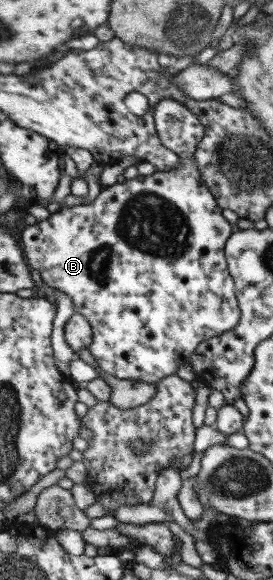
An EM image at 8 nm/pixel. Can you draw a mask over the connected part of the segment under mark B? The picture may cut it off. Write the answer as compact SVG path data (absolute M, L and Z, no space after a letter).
M166 98L157 103L155 120L159 139L163 146L175 152L183 161L173 171L159 170L149 177L140 175L122 184L115 183L104 188L91 204L80 204L71 208L63 208L52 214L48 219L35 225L20 229L19 236L23 239L23 252L27 255L27 262L32 269L40 271L41 279L54 290L61 290L73 299L77 313L83 314L93 327L93 344L89 346L90 354L101 365L105 372L123 380L143 380L149 384L157 384L163 378L177 372L183 364L190 362L191 355L203 341L233 330L241 321L242 310L237 298L237 287L234 276L230 274L230 267L226 255L226 244L234 233L231 222L223 216L223 208L219 207L214 192L202 178L201 172L194 162L194 155L198 144L205 137L205 127L201 119L187 108L181 101Z

